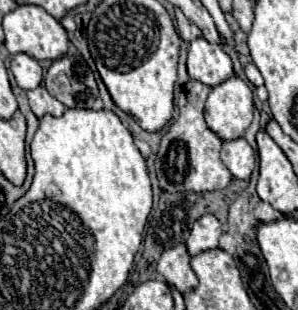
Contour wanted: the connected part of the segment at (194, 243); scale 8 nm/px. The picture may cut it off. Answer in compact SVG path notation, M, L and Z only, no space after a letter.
M205 214L201 216L193 228L191 228L191 234L187 238L187 250L191 256L199 254L199 252L205 252L205 250L211 250L211 248L217 248L217 240L221 236L221 222L213 216L213 214Z

